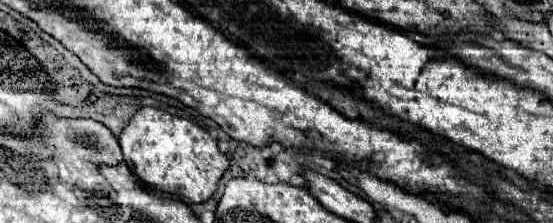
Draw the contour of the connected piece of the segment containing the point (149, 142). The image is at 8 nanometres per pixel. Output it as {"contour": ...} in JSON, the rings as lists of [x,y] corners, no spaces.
{"contour":[[[153,107],[139,109],[119,137],[127,167],[147,187],[171,193],[189,203],[205,203],[217,191],[217,183],[229,167],[227,155],[217,147],[217,141],[199,125],[169,115]]]}

